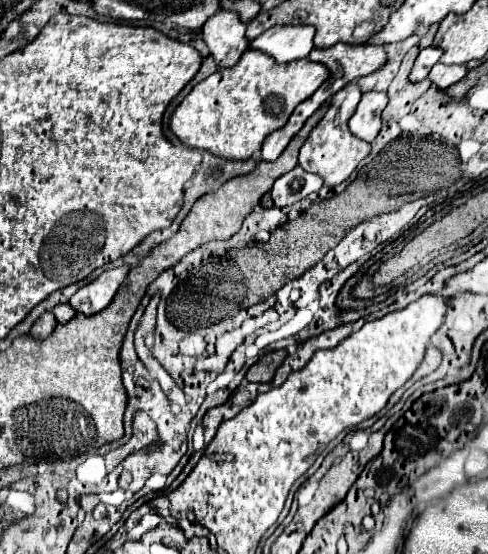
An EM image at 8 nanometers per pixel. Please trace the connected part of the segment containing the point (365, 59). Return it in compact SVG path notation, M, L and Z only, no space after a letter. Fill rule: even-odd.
M339 42L330 48L311 50L309 59L325 64L329 74L339 74L339 78L347 78L347 74L351 74L353 82L359 76L381 68L385 64L385 50L371 44L350 45Z

